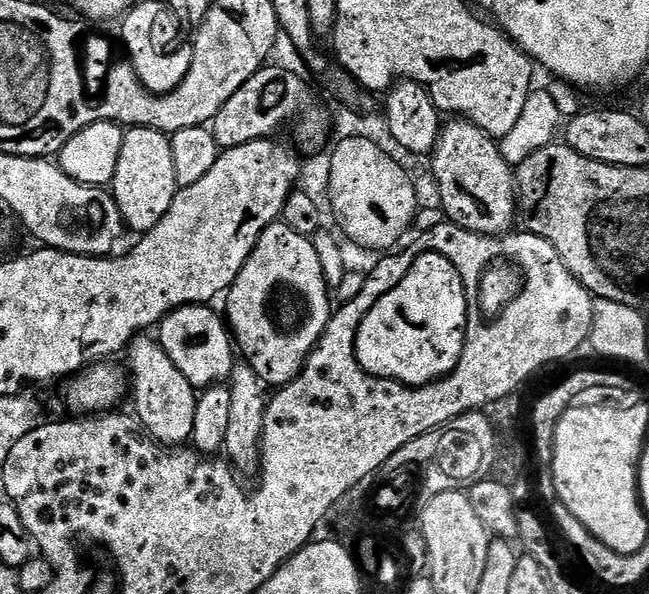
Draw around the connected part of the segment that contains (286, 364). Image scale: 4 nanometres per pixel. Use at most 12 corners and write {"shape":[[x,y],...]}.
{"shape":[[270,225],[226,293],[265,384],[304,371],[334,303],[313,241]]}

